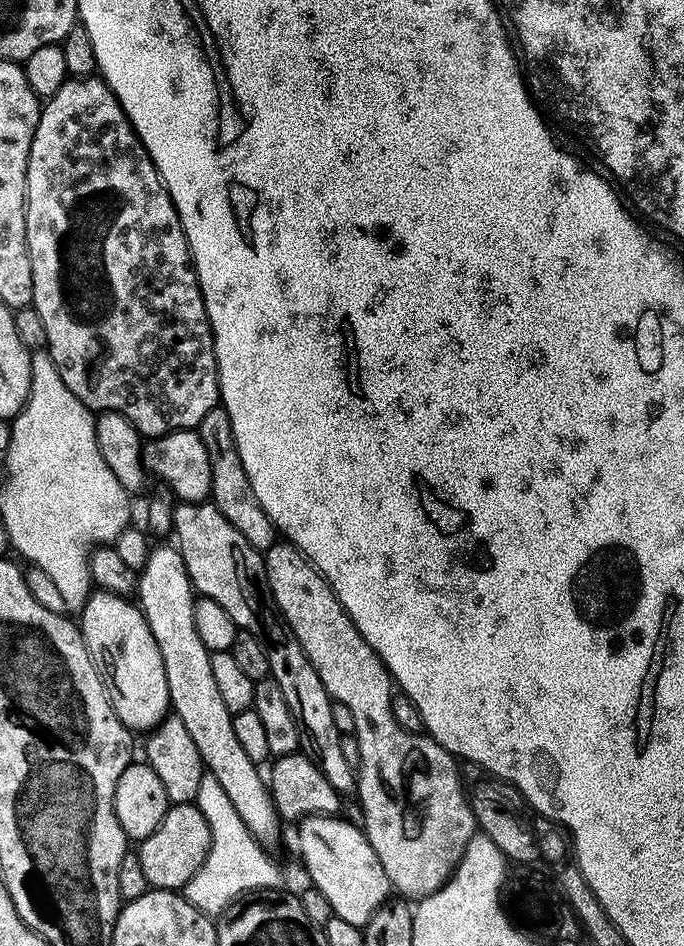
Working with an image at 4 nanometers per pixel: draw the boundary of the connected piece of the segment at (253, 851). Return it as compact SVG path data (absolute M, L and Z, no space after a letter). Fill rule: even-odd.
M230 806L223 807L214 809L210 812L210 816L212 819L212 852L216 854L220 852L224 860L209 858L197 870L194 878L190 878L190 882L182 889L188 901L205 914L223 913L229 905L241 899L239 896L243 892L248 892L251 888L268 888L280 876L275 862L264 853L267 851L256 843L255 838L249 836L248 829L236 819L234 809ZM235 844L237 848L232 848Z

